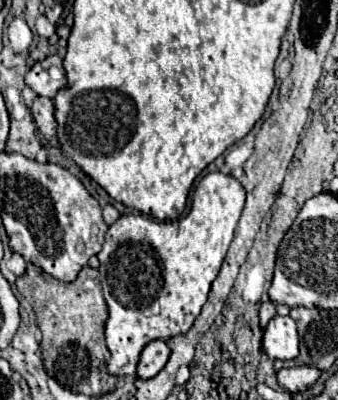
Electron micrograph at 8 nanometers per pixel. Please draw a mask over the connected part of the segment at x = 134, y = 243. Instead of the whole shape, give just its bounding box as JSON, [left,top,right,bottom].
[101,173,245,375]

